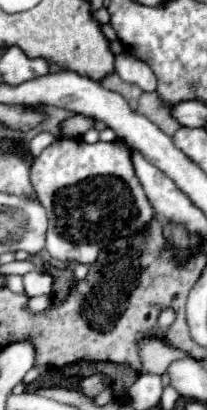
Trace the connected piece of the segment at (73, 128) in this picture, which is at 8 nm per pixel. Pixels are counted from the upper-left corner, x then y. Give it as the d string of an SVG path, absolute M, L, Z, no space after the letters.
M73 114L69 118L65 118L61 124L59 124L59 130L61 130L61 138L81 138L87 130L95 128L95 118L89 118L89 116L83 116L83 114Z

